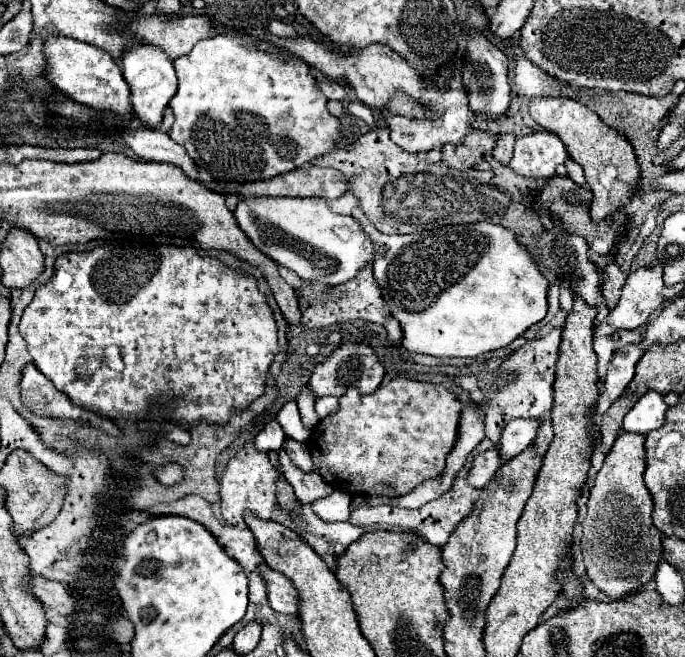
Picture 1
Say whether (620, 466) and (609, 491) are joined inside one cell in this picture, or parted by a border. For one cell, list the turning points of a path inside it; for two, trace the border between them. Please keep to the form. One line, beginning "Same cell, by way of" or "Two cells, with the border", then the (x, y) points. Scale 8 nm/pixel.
Same cell, by way of (614, 479)

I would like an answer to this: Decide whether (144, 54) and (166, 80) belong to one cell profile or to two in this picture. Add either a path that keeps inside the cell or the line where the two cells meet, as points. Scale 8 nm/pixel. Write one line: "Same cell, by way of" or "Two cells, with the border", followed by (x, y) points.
Same cell, by way of (170, 77)

